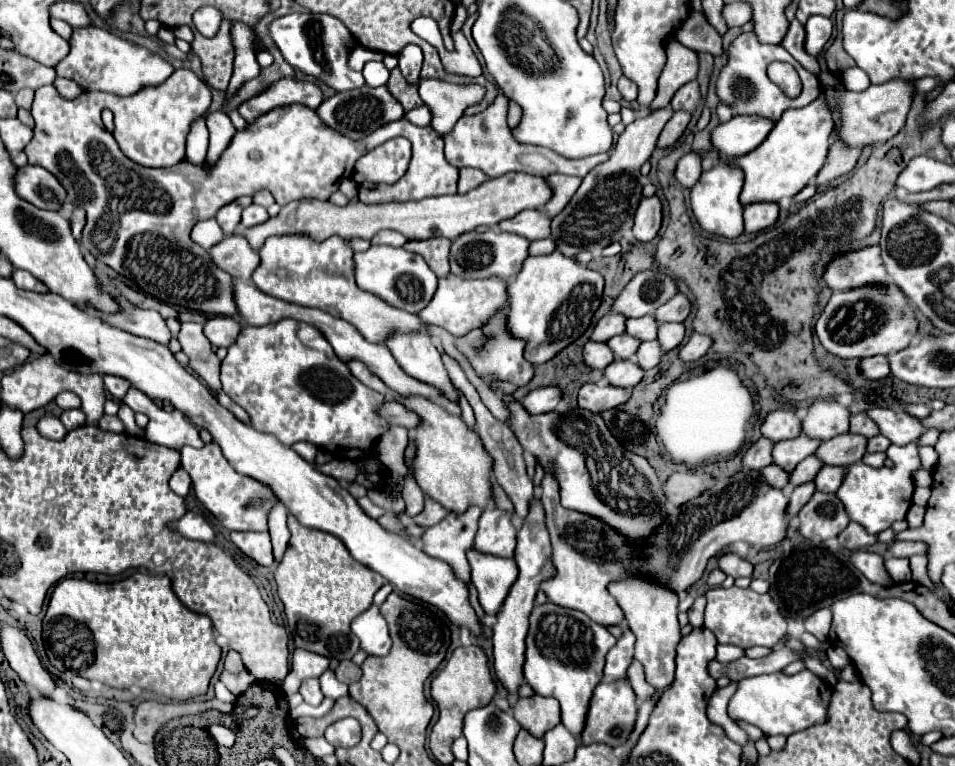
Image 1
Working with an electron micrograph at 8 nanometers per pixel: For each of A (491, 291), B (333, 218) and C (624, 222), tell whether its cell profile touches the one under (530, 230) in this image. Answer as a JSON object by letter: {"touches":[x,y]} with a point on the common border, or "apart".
{"A":"apart","B":{"touches":[517,214]},"C":{"touches":[550,221]}}

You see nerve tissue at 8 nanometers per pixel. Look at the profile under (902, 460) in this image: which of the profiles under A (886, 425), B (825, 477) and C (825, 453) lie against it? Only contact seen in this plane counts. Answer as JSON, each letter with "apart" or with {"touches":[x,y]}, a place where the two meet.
{"A":{"touches":[903,445]},"B":{"touches":[843,479]},"C":{"touches":[854,463]}}

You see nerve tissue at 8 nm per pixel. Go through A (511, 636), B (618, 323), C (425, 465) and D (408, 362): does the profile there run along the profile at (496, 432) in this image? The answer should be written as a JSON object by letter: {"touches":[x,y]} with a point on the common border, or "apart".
{"A":{"touches":[528,507]},"B":"apart","C":{"touches":[485,451]},"D":{"touches":[447,371]}}

